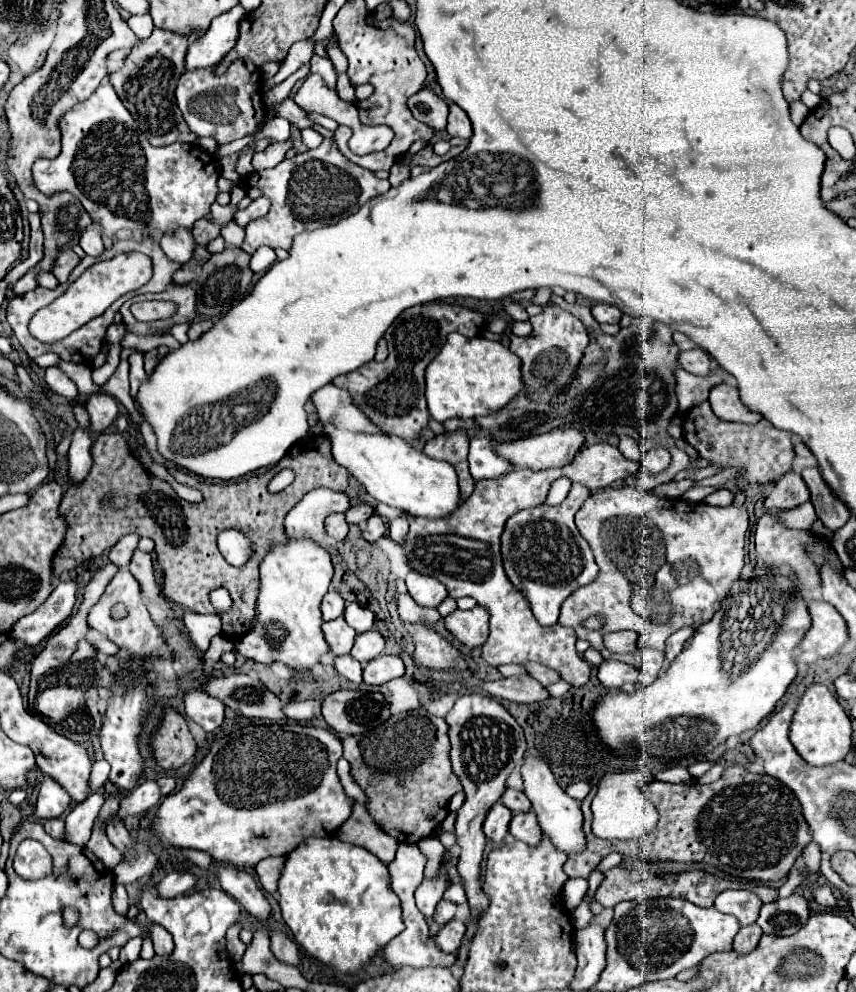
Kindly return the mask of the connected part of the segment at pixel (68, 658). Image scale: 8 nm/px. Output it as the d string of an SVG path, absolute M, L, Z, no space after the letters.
M108 563L104 567L100 567L92 579L88 581L86 589L84 589L84 599L82 605L78 609L78 613L74 617L68 619L66 625L62 625L46 643L46 647L36 655L36 659L32 661L32 671L30 671L30 693L28 693L28 705L34 707L34 699L36 695L40 695L44 689L48 687L56 687L56 685L68 685L68 687L92 687L96 681L96 673L94 667L90 667L94 663L94 647L84 639L86 631L90 629L86 623L86 615L90 611L90 607L102 597L108 581L116 575L118 567Z

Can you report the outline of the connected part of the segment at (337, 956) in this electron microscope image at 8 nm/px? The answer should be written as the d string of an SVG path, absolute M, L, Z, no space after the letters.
M338 837L306 839L286 855L284 869L278 879L278 905L284 923L290 927L296 943L314 959L332 965L340 971L356 971L368 963L380 947L402 931L400 899L390 887L388 867L364 847L340 841Z

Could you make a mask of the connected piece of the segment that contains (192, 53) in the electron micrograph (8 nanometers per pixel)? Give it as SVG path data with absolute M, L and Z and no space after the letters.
M236 5L230 11L212 19L206 35L190 43L186 53L186 69L208 67L222 61L238 39L238 23L242 21L244 15L246 15L244 7Z

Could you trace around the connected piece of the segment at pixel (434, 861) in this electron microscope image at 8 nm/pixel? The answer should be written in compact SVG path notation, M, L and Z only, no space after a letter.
M432 838L422 839L418 843L418 847L427 857L427 863L424 869L424 878L433 879L437 875L445 848L440 841Z

